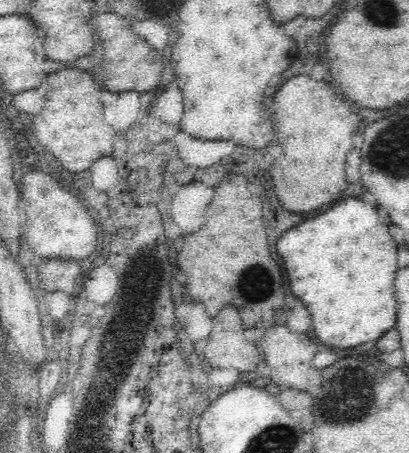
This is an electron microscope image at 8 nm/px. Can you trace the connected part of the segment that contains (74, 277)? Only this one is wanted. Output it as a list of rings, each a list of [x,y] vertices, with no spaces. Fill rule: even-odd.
[[[54,258],[54,260],[40,260],[38,265],[38,280],[44,292],[64,290],[72,294],[76,290],[76,282],[80,276],[80,266],[74,260]]]

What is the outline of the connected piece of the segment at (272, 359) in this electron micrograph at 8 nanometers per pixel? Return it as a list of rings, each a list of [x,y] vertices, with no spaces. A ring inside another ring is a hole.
[[[276,324],[264,332],[262,348],[266,352],[266,362],[272,370],[271,376],[275,382],[274,386],[278,386],[278,389],[287,388],[289,390],[294,388],[309,392],[322,386],[323,376],[320,369],[312,364],[313,358],[321,346],[312,338],[308,338],[306,333],[290,332],[285,325]]]

